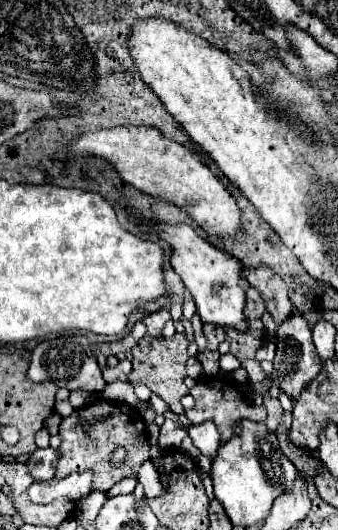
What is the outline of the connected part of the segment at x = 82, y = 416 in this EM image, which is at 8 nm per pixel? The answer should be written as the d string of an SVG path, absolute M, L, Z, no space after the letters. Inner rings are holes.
M96 403L96 405L90 405L90 407L84 407L84 409L78 409L74 411L70 417L64 417L62 423L60 423L60 439L62 439L62 445L58 449L58 465L56 465L56 473L54 477L56 479L62 479L70 473L80 473L80 471L92 471L94 477L92 477L92 491L108 491L112 485L116 485L118 481L126 479L128 475L138 475L142 463L146 459L150 459L150 441L148 441L148 435L146 435L146 423L142 419L142 415L136 415L136 411L126 405L126 403L120 403L120 407L116 403L106 403L108 405L108 411L104 409L98 409L98 405L102 403ZM116 447L124 447L128 451L128 457L126 457L126 463L122 467L112 467L108 463L108 457L110 453L116 449Z

